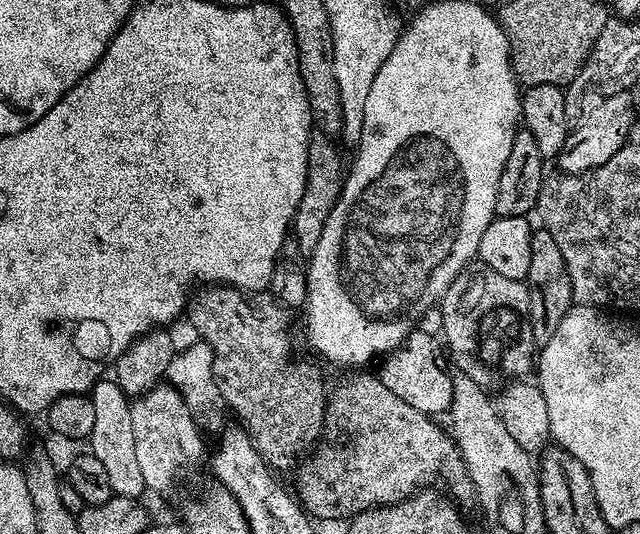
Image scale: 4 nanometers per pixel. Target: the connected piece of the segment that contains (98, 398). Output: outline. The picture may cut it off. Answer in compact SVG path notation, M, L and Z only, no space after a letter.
M100 379L89 390L91 405L95 408L93 431L89 438L89 451L109 474L109 487L117 497L142 498L148 492L145 475L137 464L137 450L133 444L133 419L131 418L131 401L125 390L114 379Z

